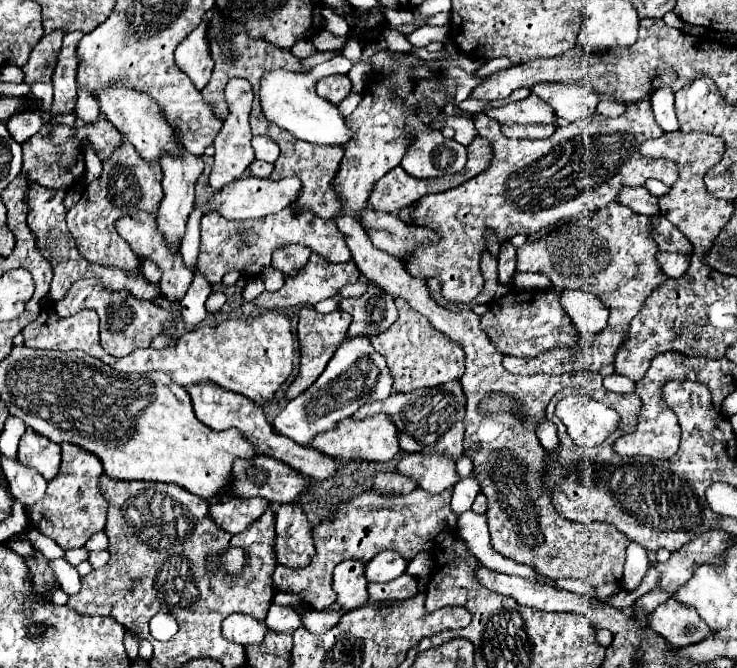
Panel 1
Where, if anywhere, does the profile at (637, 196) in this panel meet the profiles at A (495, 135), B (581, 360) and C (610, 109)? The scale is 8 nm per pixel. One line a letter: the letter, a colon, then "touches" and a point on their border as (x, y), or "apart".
A: touches (627, 187)
B: touches (633, 210)
C: apart

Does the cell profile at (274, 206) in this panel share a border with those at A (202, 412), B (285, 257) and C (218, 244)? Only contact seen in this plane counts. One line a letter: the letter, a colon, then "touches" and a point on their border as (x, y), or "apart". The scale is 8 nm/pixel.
A: apart
B: apart
C: touches (248, 218)

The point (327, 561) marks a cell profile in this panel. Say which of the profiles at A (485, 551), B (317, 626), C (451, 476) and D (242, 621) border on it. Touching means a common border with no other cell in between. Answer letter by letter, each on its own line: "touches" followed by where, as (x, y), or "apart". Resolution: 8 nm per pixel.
A: touches (456, 523)
B: touches (320, 610)
C: touches (434, 492)
D: apart

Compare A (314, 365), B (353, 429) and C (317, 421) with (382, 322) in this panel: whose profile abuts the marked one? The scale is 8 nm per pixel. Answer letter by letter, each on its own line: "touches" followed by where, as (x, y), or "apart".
A: touches (350, 319)
B: apart
C: touches (358, 336)

